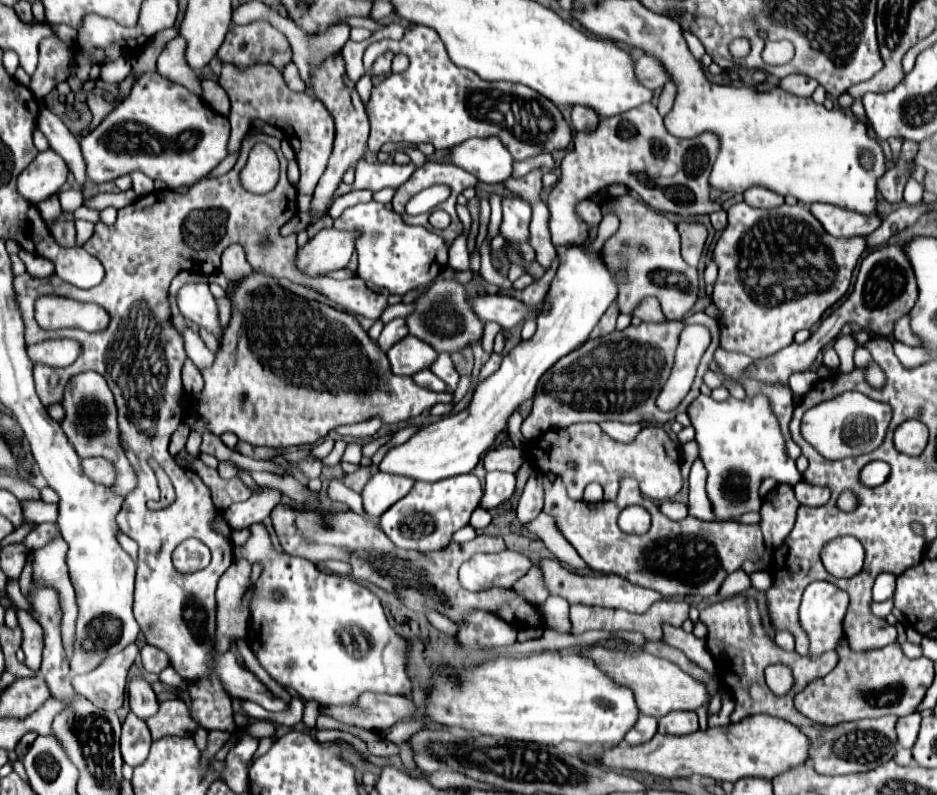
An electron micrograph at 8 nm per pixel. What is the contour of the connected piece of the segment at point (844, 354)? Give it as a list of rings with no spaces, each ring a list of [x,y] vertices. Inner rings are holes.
[[[847,333],[847,335],[839,335],[837,339],[835,339],[835,351],[837,351],[837,355],[839,355],[839,359],[841,359],[841,365],[839,365],[839,373],[849,373],[849,371],[853,371],[853,353],[855,353],[855,349],[859,347],[857,345],[857,341],[855,341],[855,337],[851,335],[851,333]]]

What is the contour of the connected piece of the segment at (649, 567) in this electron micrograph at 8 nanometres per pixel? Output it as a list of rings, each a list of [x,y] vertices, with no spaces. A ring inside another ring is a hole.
[[[555,475],[543,477],[545,487],[545,507],[543,511],[557,519],[557,527],[565,539],[577,549],[583,561],[597,573],[617,573],[633,585],[653,589],[663,597],[675,595],[715,595],[723,579],[741,569],[747,559],[771,561],[771,551],[765,549],[759,525],[741,525],[733,521],[701,521],[687,517],[683,521],[671,521],[663,517],[659,505],[645,499],[637,489],[637,481],[623,479],[619,495],[615,501],[571,501],[561,479]],[[627,505],[643,505],[651,517],[653,525],[649,533],[637,537],[627,535],[617,525],[617,515]]]

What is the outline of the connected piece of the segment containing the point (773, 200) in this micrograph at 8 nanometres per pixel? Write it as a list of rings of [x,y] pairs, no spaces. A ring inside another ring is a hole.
[[[753,187],[749,189],[745,195],[743,195],[745,203],[755,207],[755,209],[773,209],[773,207],[779,207],[783,205],[783,197],[769,191],[769,189],[763,189],[763,187]]]

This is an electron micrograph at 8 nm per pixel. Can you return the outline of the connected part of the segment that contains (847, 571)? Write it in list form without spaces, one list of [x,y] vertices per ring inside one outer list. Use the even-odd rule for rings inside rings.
[[[835,537],[821,549],[821,563],[835,577],[853,577],[863,567],[863,545],[857,537]]]

